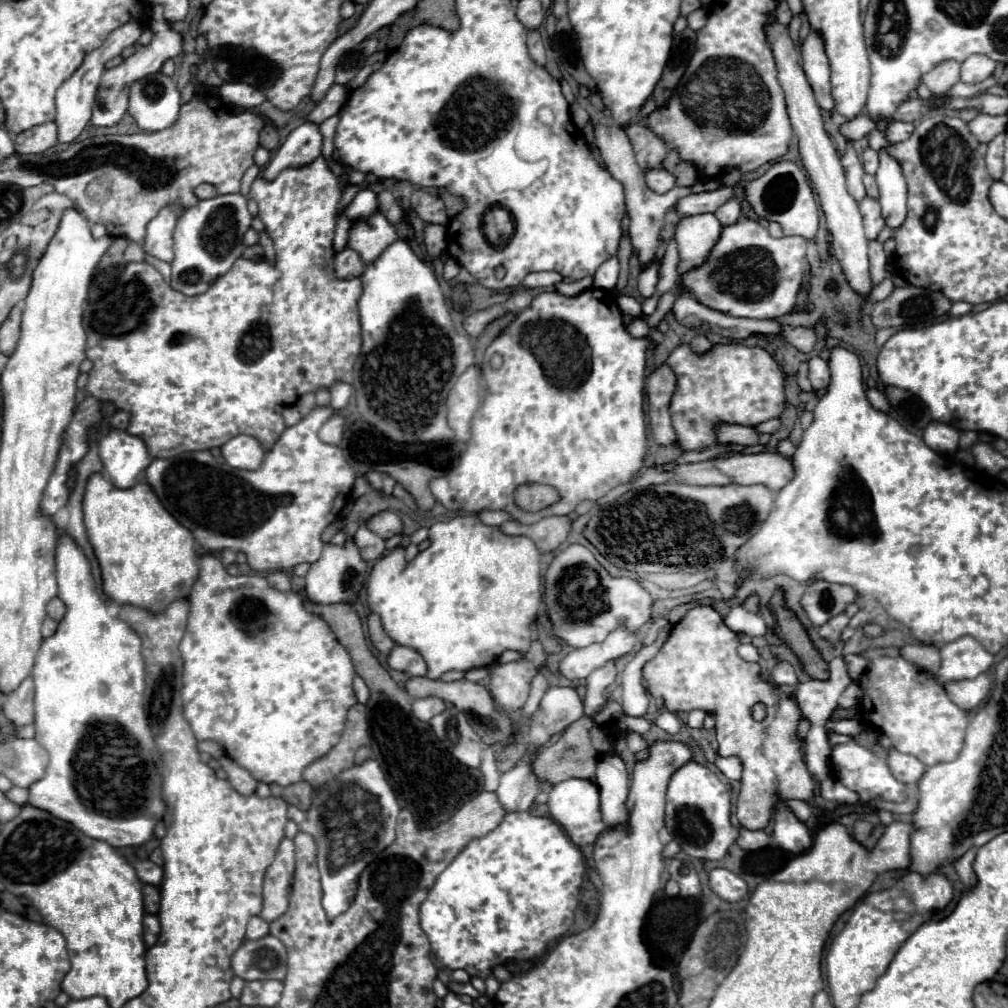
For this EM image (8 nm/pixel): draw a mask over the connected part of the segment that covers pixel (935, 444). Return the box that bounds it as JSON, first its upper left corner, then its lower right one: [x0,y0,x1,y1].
[923,421,959,453]

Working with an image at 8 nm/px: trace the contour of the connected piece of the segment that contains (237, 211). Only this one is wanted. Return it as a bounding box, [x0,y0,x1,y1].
[171,193,251,295]

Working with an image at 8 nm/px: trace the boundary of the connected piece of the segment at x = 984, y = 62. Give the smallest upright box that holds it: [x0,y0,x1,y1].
[961,55,995,83]

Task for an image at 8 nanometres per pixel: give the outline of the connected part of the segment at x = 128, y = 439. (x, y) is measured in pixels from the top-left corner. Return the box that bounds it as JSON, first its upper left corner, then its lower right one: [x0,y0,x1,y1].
[99,429,151,489]

